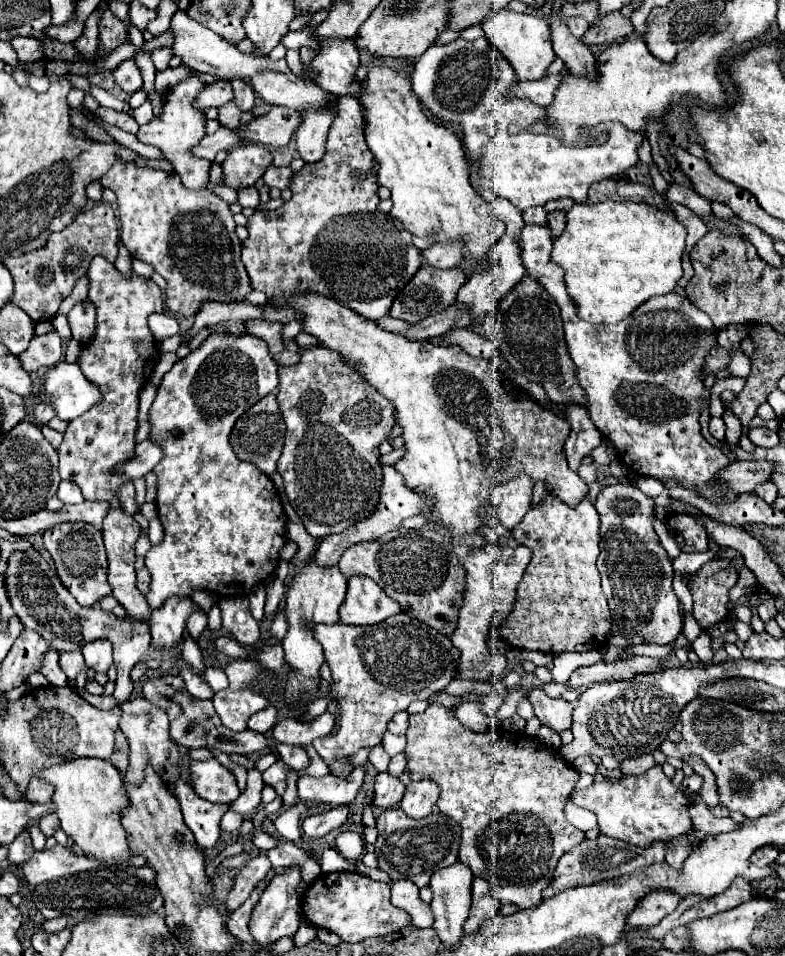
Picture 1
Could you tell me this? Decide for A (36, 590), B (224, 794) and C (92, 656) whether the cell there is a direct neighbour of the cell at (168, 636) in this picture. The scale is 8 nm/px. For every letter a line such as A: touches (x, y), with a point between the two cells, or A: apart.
A: touches (149, 633)
B: apart
C: apart

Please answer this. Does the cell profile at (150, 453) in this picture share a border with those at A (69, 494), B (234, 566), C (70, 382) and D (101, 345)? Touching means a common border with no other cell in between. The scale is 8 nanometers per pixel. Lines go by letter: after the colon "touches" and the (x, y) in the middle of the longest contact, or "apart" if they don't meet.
A: apart
B: touches (160, 449)
C: apart
D: touches (122, 462)

